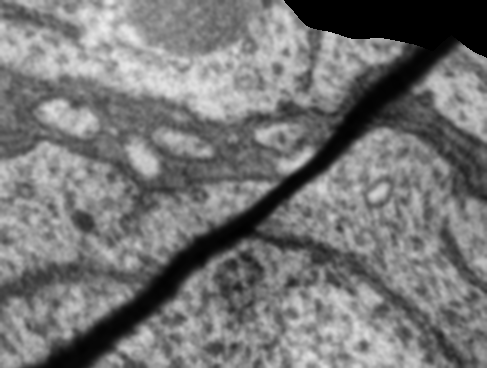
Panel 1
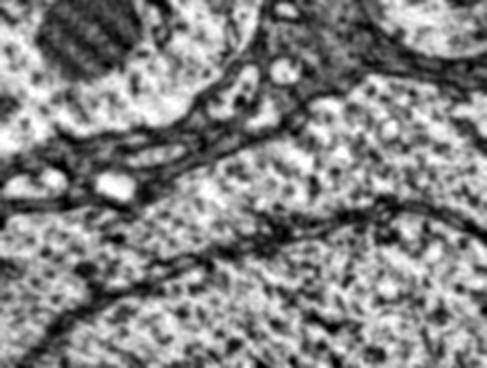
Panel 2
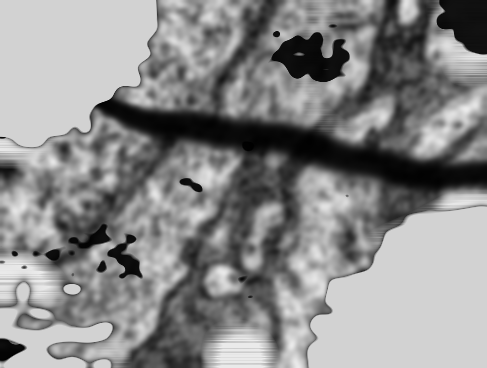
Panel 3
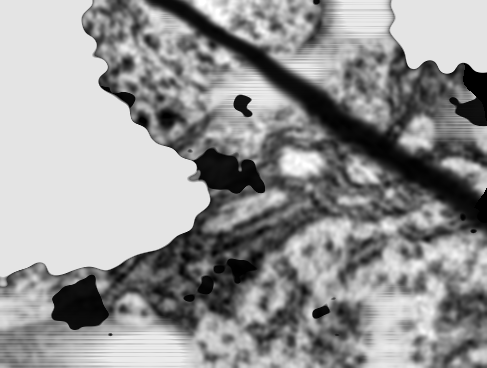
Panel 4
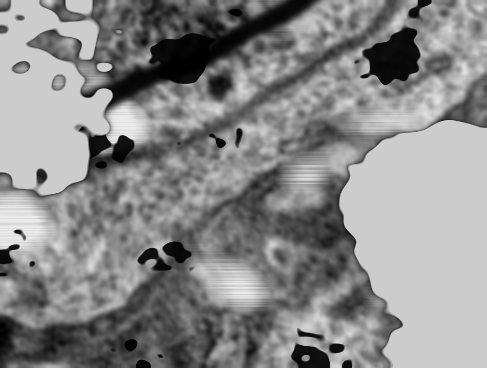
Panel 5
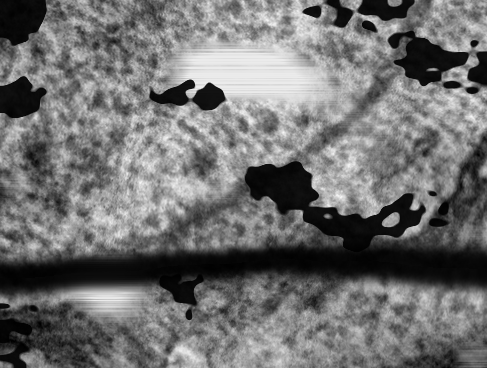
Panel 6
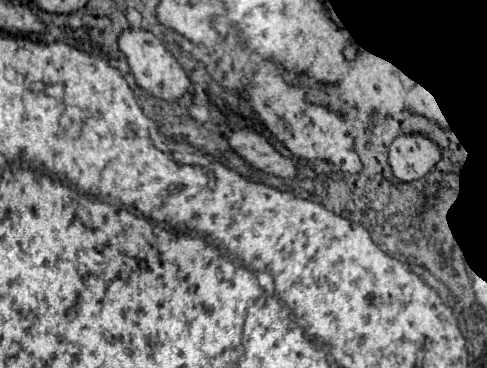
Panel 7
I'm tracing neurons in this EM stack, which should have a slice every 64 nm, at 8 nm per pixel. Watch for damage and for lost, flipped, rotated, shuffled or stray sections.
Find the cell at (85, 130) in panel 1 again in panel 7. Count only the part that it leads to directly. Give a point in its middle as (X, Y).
(152, 64)

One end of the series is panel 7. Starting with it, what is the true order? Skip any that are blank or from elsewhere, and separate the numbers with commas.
7, 6, 5, 4, 3, 2, 1

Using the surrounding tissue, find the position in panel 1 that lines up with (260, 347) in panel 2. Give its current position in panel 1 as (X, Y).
(169, 326)

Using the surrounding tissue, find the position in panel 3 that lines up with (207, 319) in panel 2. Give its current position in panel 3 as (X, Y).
(157, 81)

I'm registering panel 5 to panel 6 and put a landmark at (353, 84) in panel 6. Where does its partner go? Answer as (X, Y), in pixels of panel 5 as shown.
(368, 2)

